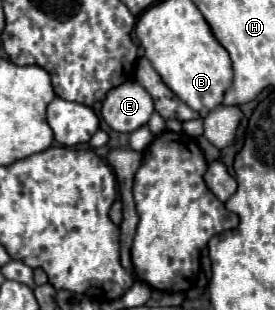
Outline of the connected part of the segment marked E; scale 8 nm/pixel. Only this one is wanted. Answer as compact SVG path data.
M126 81L110 93L102 103L102 119L114 129L122 133L132 133L134 129L148 123L154 111L152 97L138 81Z

